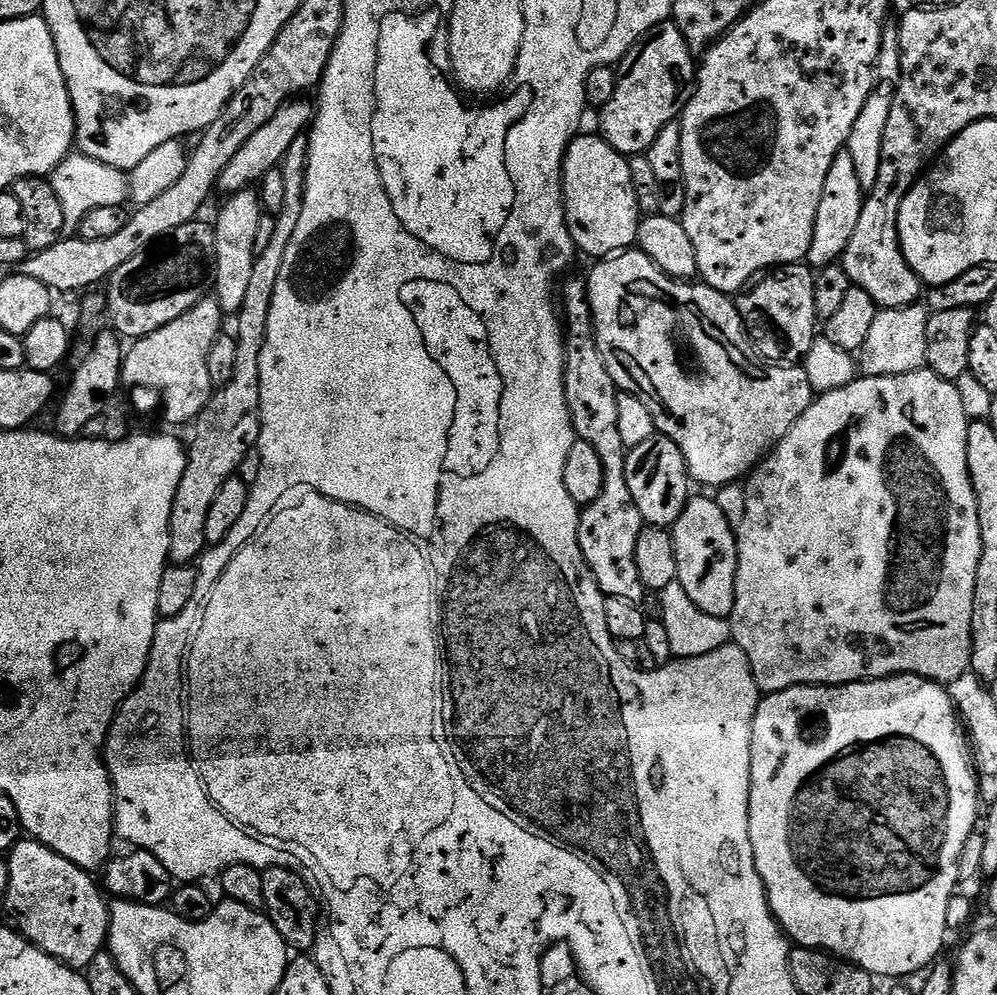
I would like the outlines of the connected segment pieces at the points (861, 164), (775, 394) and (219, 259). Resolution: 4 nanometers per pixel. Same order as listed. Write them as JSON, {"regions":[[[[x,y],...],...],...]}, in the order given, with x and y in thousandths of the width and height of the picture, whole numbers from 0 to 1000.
{"regions":[[[[895,22],[887,25],[881,80],[882,83],[869,98],[869,107],[865,107],[865,115],[861,115],[860,121],[857,122],[857,131],[853,135],[849,150],[853,159],[857,159],[861,183],[865,183],[868,191],[874,191],[877,183],[881,183],[881,171],[885,167],[885,135],[889,135],[889,123],[893,119],[893,107],[899,96],[899,85],[903,82],[903,29]]],[[[631,251],[613,259],[603,260],[595,265],[598,266],[595,267],[594,274],[588,277],[590,306],[594,310],[598,343],[604,352],[608,372],[612,372],[612,380],[616,380],[618,389],[624,394],[636,396],[636,400],[641,400],[651,410],[652,416],[656,416],[659,435],[672,440],[682,449],[684,460],[688,460],[691,479],[697,485],[699,482],[700,485],[714,490],[713,492],[721,492],[728,486],[745,483],[758,467],[777,450],[778,445],[784,440],[788,440],[788,436],[796,428],[796,424],[800,424],[800,420],[804,420],[807,412],[814,407],[816,395],[812,388],[812,380],[808,380],[805,369],[791,368],[767,360],[760,347],[750,339],[750,333],[746,331],[746,325],[733,296],[716,291],[705,283],[676,281],[664,271],[660,271],[660,267],[656,267],[656,263],[647,253]]],[[[248,191],[230,196],[222,207],[221,214],[215,220],[217,231],[217,284],[215,301],[221,306],[226,316],[239,316],[243,312],[243,304],[247,301],[251,278],[255,275],[255,263],[259,256],[256,240],[259,236],[260,223],[267,215],[260,196]]]]}

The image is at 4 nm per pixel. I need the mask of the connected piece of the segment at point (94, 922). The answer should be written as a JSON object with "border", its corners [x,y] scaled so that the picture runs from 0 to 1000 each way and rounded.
{"border":[[[21,842],[11,856],[7,857],[8,873],[10,874],[10,890],[6,908],[8,917],[13,921],[15,932],[21,941],[25,941],[32,949],[50,959],[54,964],[61,965],[69,973],[87,974],[94,963],[105,956],[108,947],[108,927],[110,924],[110,909],[102,895],[101,889],[96,888],[93,877],[84,875],[74,866],[62,862],[45,848],[31,842]]]}

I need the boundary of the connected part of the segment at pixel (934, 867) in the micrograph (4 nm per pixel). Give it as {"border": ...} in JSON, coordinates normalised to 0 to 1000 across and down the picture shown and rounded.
{"border":[[[890,679],[887,683],[867,683],[864,687],[841,687],[838,689],[823,689],[821,687],[805,687],[799,691],[789,691],[783,695],[771,695],[762,705],[756,718],[754,727],[754,749],[752,750],[752,814],[750,825],[752,826],[752,850],[756,850],[756,866],[760,870],[760,878],[766,887],[766,893],[770,899],[770,910],[774,918],[782,928],[786,940],[795,950],[803,953],[820,953],[842,964],[851,965],[859,969],[865,975],[869,975],[876,983],[883,981],[915,981],[918,977],[926,978],[940,964],[939,961],[947,953],[947,940],[952,940],[949,917],[955,901],[960,899],[959,888],[964,887],[963,863],[965,854],[969,850],[969,842],[973,842],[975,836],[980,835],[979,828],[979,784],[980,777],[973,763],[972,753],[969,751],[969,740],[965,735],[965,729],[959,718],[959,711],[955,709],[955,703],[950,690],[941,687],[937,683],[926,683],[924,679]]]}

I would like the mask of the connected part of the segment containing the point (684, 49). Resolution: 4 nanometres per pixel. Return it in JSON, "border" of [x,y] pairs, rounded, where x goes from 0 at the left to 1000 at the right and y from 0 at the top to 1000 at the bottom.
{"border":[[[667,22],[652,29],[626,55],[626,59],[620,65],[616,98],[612,98],[612,103],[608,103],[608,107],[601,114],[603,129],[601,132],[607,143],[631,159],[649,154],[651,147],[656,143],[656,139],[660,139],[660,135],[664,135],[664,131],[668,131],[670,125],[679,124],[685,117],[686,108],[698,93],[699,71],[700,64],[696,59],[696,53],[688,46],[688,38],[684,38],[678,24]]]}

